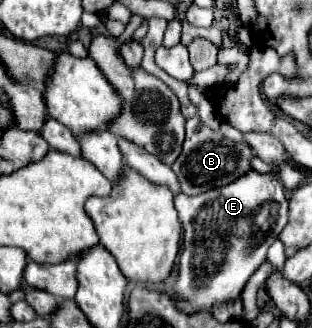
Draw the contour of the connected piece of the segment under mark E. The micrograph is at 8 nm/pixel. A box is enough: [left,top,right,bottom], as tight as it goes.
[173,170,289,310]

